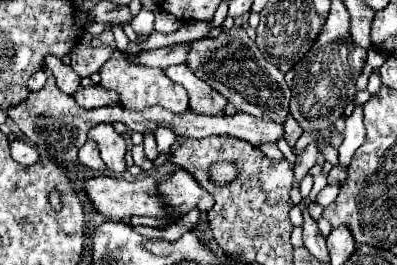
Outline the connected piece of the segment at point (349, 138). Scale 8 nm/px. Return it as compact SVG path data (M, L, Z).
M356 106L352 116L346 118L346 130L344 130L344 142L338 148L340 154L340 166L348 166L354 152L364 142L364 124L362 124L362 106Z

